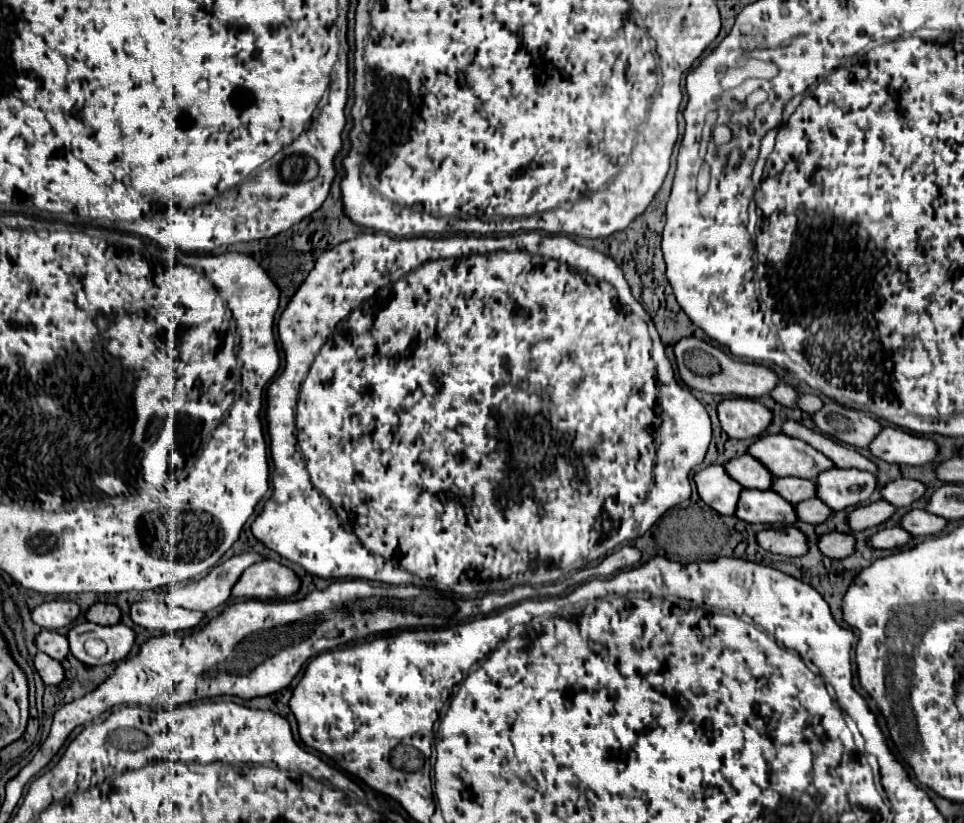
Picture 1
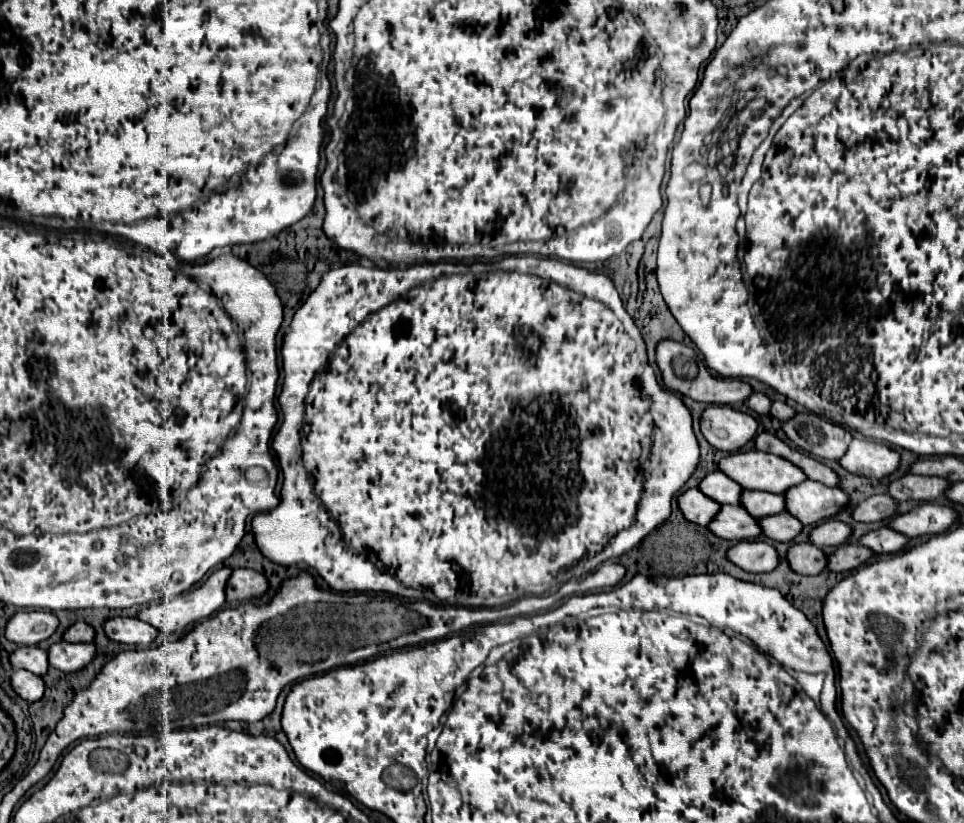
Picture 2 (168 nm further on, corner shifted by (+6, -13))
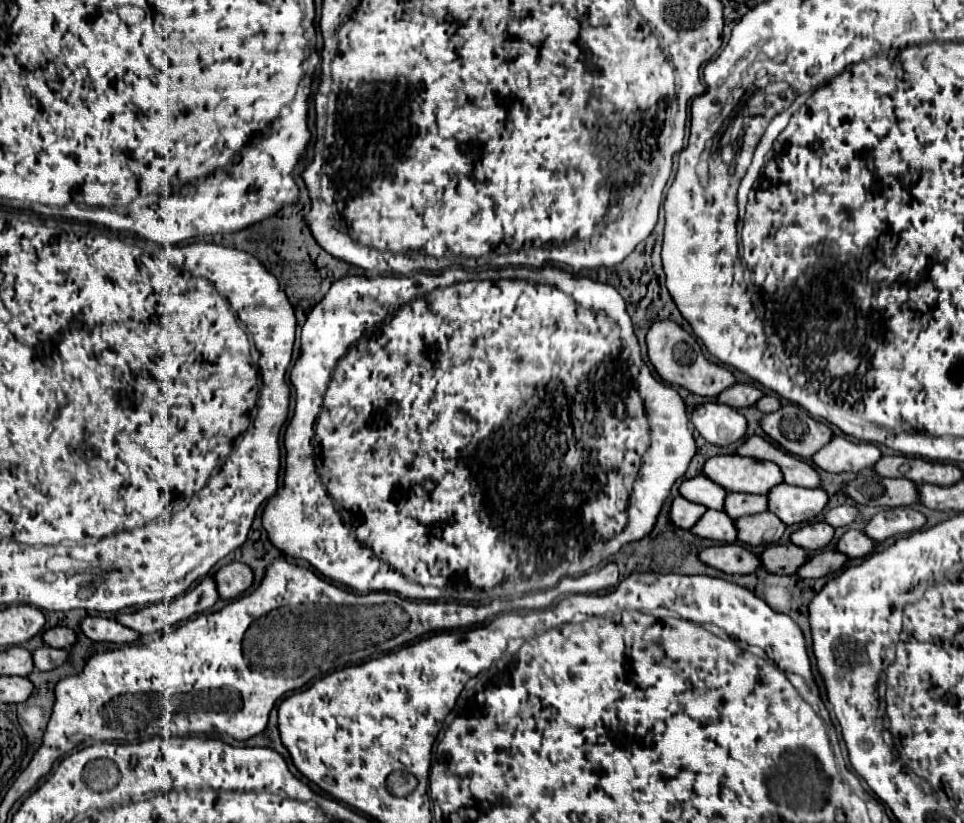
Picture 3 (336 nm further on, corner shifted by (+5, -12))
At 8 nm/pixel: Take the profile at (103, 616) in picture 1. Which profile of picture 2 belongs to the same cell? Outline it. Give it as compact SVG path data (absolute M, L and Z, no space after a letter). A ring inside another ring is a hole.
M76 622L62 634L62 640L74 642L74 644L78 644L78 642L92 642L94 640L94 630L86 622Z

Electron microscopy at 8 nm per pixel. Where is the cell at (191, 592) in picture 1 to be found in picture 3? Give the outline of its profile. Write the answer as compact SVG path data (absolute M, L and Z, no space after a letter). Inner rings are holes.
M207 575L191 591L173 599L171 603L153 603L135 613L123 613L123 615L117 615L117 621L121 621L125 627L135 629L143 635L155 633L165 627L179 625L195 615L201 615L203 611L211 609L217 603L217 599L219 595L217 595L215 579Z

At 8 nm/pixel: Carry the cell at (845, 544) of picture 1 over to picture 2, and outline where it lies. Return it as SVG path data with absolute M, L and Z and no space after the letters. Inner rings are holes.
M794 544L788 552L786 552L786 560L788 566L796 572L796 574L804 574L804 576L814 576L820 574L826 566L826 554L816 548L806 544Z

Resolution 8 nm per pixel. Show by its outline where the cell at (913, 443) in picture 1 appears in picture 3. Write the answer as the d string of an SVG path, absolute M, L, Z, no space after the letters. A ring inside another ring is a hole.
M833 437L829 445L825 445L819 453L815 453L813 463L829 473L851 471L859 473L863 469L873 469L881 459L881 449L873 443L857 443L845 437Z

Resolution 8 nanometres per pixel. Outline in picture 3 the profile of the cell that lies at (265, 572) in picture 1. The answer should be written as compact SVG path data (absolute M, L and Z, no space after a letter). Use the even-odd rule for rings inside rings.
M229 563L215 573L215 581L221 599L235 599L253 585L253 571L245 563Z

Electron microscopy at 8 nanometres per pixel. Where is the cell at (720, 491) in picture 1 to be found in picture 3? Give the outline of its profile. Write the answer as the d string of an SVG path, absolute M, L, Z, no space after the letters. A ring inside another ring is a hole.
M683 495L675 497L671 505L671 521L683 529L691 529L703 517L703 513L705 513L703 505L693 505Z

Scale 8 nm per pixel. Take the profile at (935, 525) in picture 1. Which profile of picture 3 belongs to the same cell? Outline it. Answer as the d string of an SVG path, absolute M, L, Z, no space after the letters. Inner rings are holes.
M847 531L837 543L837 551L845 553L851 559L867 557L869 553L873 553L873 549L875 541L871 541L871 537L867 537L863 531Z

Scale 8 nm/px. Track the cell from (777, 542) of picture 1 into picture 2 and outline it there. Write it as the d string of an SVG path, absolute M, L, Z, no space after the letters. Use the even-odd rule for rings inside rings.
M738 542L728 552L726 558L746 572L770 572L778 566L776 550L766 542Z

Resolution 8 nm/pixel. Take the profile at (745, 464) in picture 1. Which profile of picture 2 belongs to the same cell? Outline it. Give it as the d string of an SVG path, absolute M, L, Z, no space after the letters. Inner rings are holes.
M722 472L708 474L698 484L698 490L718 504L740 504L742 488L734 480L726 478L726 474L722 474Z

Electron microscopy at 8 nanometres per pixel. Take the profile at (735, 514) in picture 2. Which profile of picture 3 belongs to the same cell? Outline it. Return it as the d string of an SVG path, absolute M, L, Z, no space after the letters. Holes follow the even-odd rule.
M709 509L691 531L699 537L721 541L721 543L735 543L737 541L735 521L731 517L727 517L727 513L715 511L715 509Z

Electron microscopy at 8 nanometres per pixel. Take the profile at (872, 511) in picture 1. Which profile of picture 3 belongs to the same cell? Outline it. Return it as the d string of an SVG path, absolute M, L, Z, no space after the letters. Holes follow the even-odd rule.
M815 519L805 523L799 531L795 531L791 535L791 541L809 553L815 553L825 549L831 543L833 535L835 535L835 529L831 525L827 525L823 519Z

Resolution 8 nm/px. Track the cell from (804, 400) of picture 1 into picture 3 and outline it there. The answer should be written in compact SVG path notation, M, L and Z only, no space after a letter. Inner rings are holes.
M765 395L757 403L757 409L763 411L763 413L775 413L779 407L781 407L781 401L777 397L773 397L773 395Z

